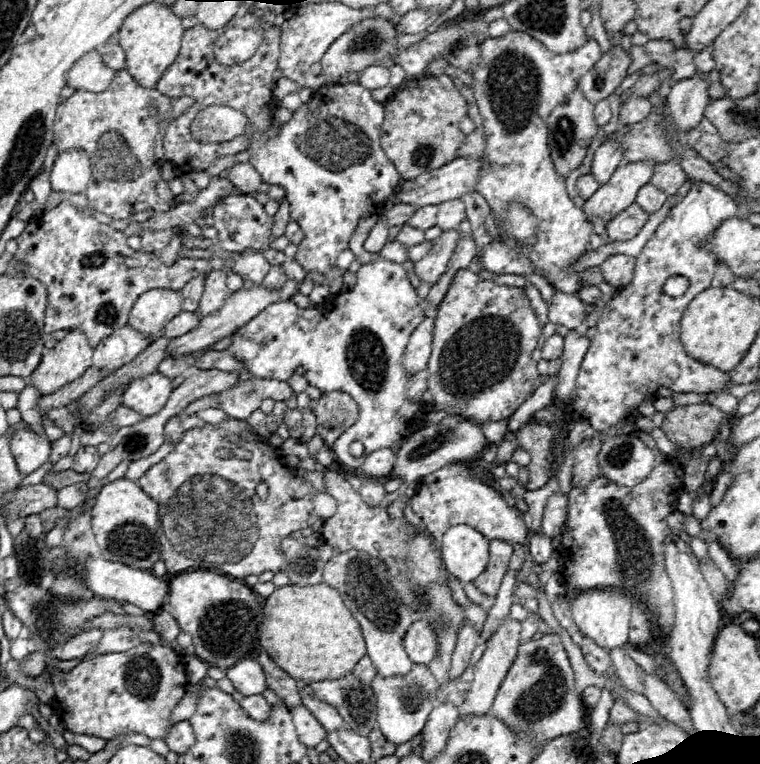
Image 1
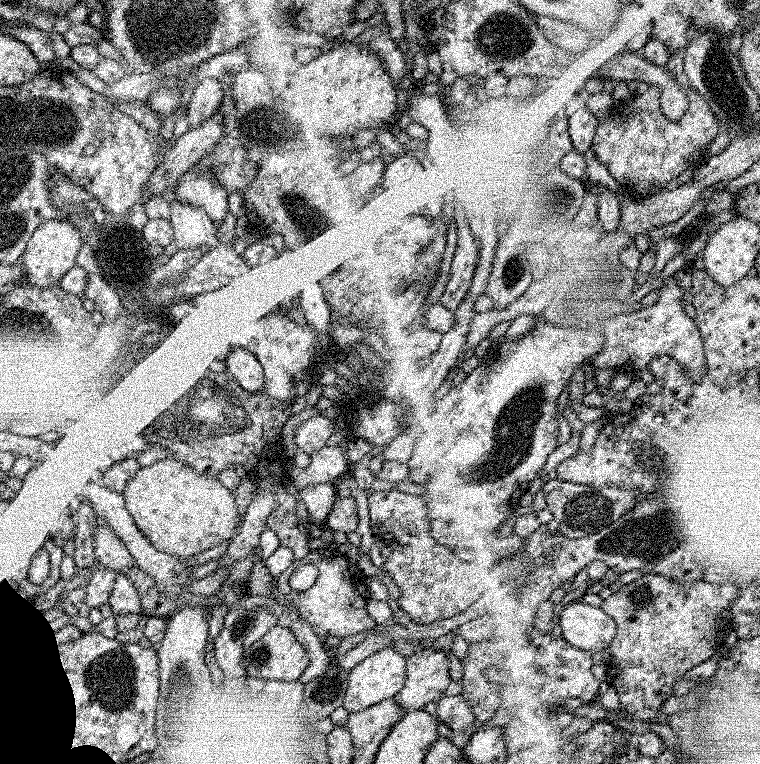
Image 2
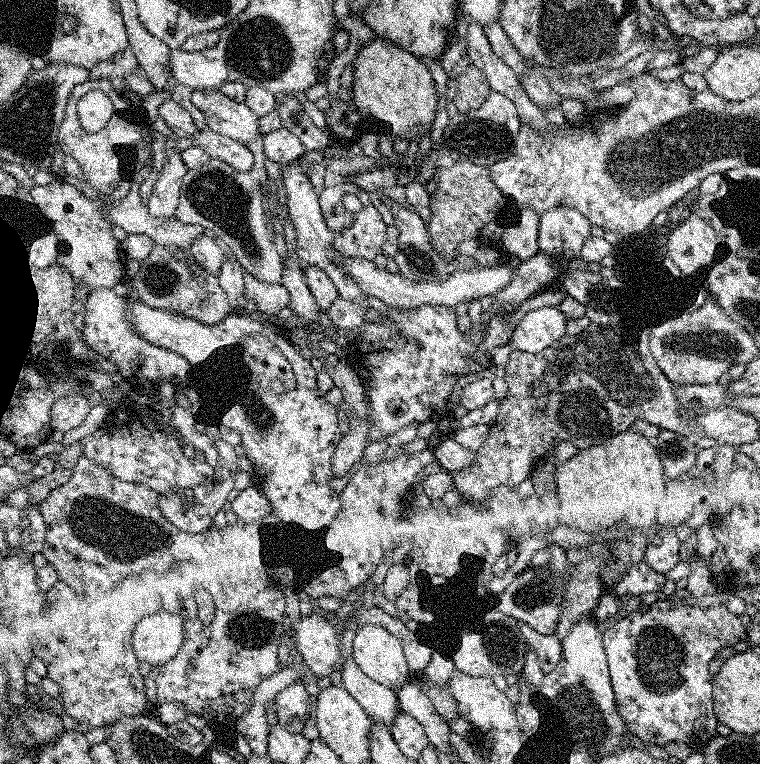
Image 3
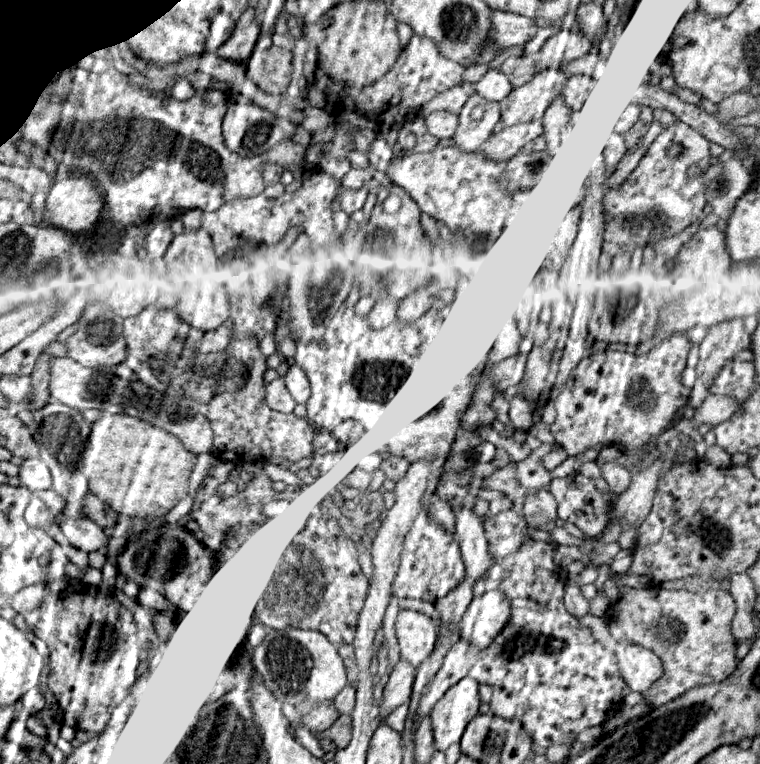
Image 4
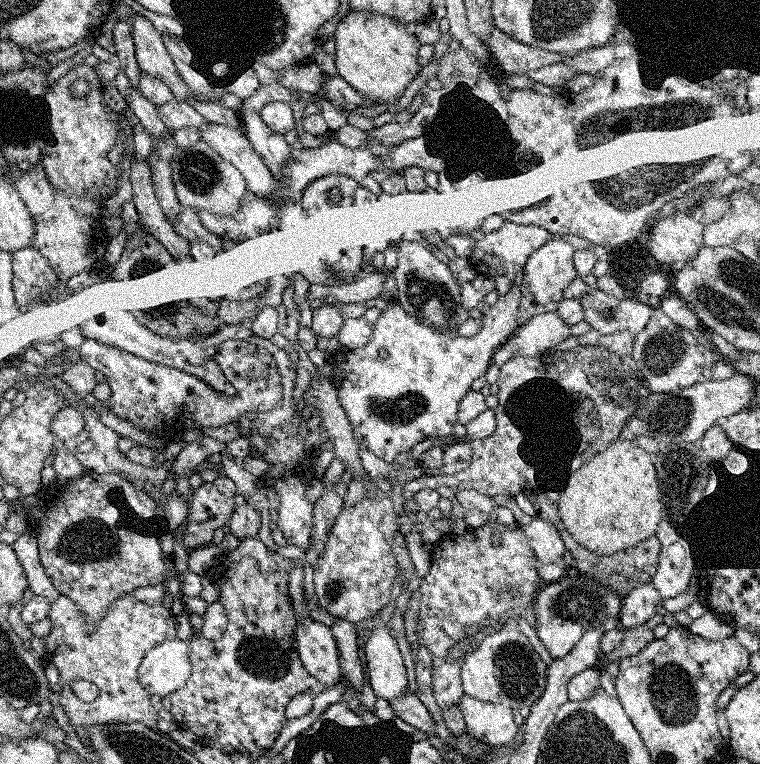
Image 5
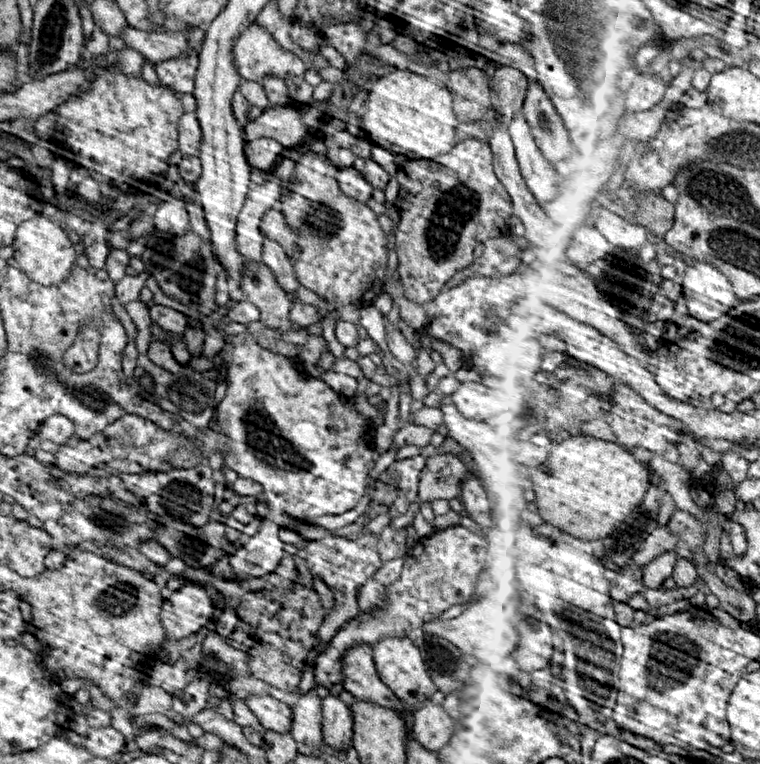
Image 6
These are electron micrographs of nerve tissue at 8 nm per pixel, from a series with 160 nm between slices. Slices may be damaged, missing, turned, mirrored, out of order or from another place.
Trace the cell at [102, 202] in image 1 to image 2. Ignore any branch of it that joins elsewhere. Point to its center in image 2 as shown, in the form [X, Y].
[665, 630]

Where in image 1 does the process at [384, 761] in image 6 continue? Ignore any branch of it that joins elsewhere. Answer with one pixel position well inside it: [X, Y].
[69, 359]

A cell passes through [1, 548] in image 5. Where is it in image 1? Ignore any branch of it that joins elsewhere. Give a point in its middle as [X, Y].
[151, 36]

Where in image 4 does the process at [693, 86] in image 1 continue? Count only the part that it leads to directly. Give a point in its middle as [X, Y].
[565, 47]

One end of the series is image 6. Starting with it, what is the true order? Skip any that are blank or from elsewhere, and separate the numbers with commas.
6, 2, 3, 5, 4, 1

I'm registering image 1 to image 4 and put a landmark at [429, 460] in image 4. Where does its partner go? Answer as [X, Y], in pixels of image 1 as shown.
[304, 363]

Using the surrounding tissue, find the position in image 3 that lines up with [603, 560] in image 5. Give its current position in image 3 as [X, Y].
[588, 538]

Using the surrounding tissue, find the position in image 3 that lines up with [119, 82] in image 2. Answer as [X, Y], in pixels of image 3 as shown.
[630, 97]

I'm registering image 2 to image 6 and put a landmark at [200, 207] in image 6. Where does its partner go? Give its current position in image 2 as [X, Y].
[564, 215]

